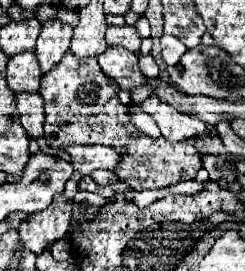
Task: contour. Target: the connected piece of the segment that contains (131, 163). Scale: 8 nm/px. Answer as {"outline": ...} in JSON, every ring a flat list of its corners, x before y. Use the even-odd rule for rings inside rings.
{"outline":[[70,52,60,60,54,70,42,76,40,90,46,102,44,138,46,144,60,150,70,144,106,144,114,146,120,154,116,168,119,181,126,182,133,190,160,189,172,186,180,180,192,180,202,168,202,156,190,142,154,142,144,136,128,118,128,106,120,104,120,86,102,74,96,58,80,62],[98,110,98,112,92,112]]}

